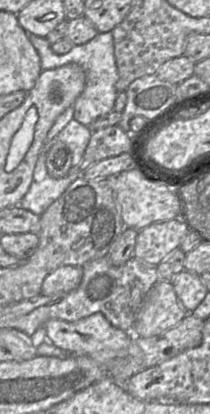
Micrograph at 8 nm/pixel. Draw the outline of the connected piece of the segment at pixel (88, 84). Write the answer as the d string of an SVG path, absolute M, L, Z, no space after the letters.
M111 32L98 33L87 43L74 45L69 52L61 55L53 52L51 44L48 43L45 37L38 37L32 33L27 33L27 36L40 56L42 70L50 70L67 64L77 64L84 70L86 76L85 87L73 104L74 120L88 127L100 116L114 110L114 103L117 96L115 84L118 80L118 69Z

